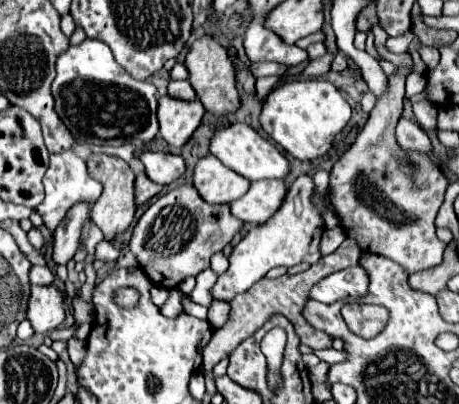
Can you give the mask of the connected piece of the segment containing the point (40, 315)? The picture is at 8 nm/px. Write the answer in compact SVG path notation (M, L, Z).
M33 286L31 300L27 310L27 320L31 322L35 332L51 332L61 326L65 320L65 294L55 286Z

